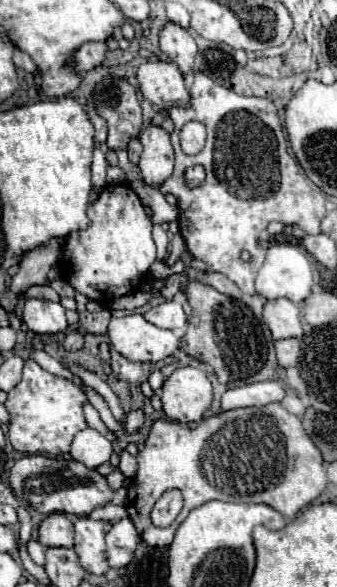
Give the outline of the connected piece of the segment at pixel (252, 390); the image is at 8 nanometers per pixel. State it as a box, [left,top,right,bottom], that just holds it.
[222,381,286,409]

